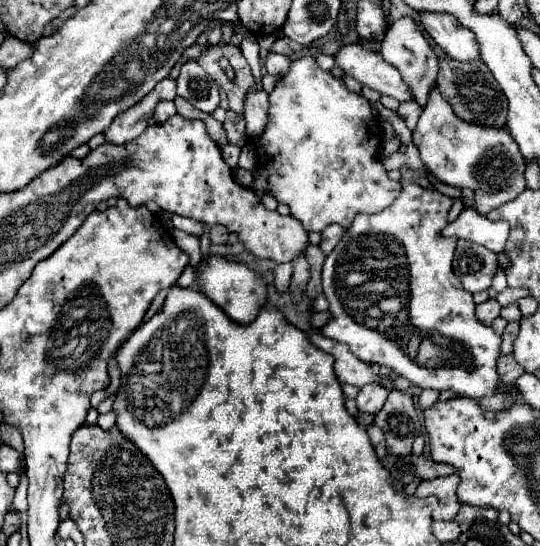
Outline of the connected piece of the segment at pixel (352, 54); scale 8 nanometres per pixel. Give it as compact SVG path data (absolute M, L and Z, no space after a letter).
M358 43L342 47L336 55L336 63L346 69L346 75L352 75L382 95L390 95L400 103L410 101L412 97L412 91L408 91L408 83L400 79L400 73L390 63L384 63L380 53L372 53Z

